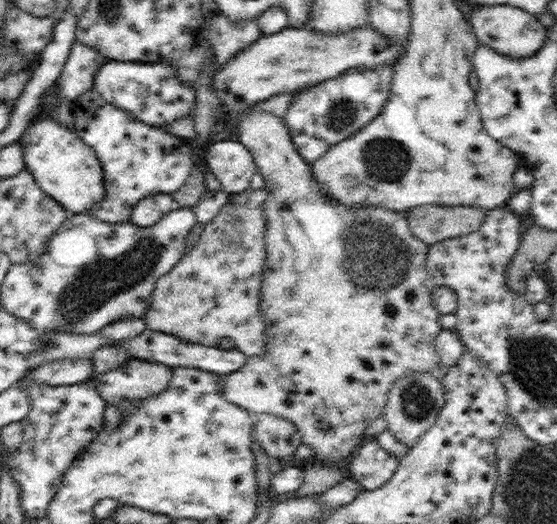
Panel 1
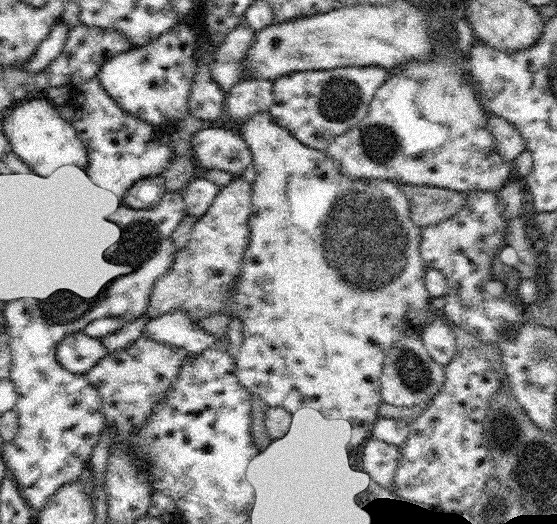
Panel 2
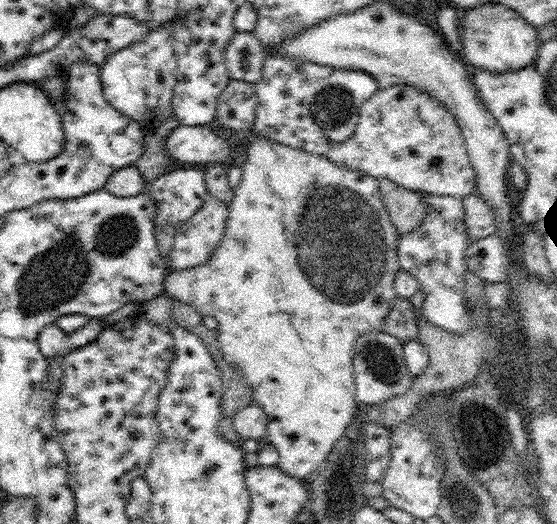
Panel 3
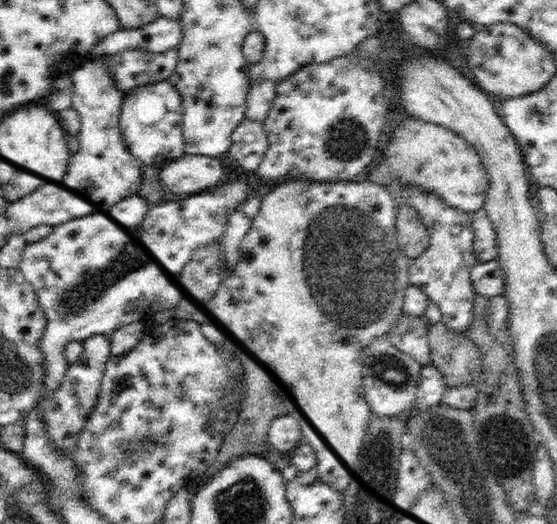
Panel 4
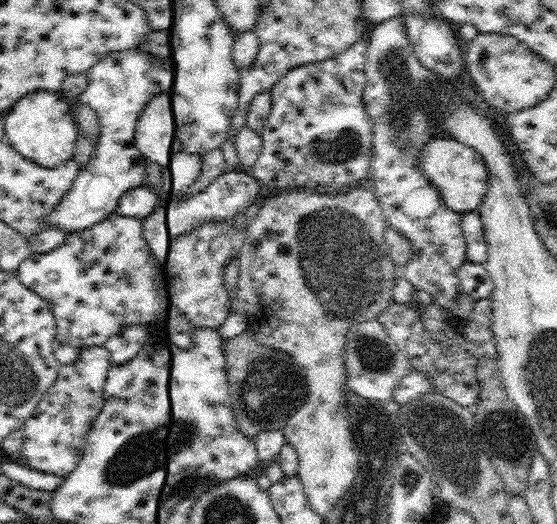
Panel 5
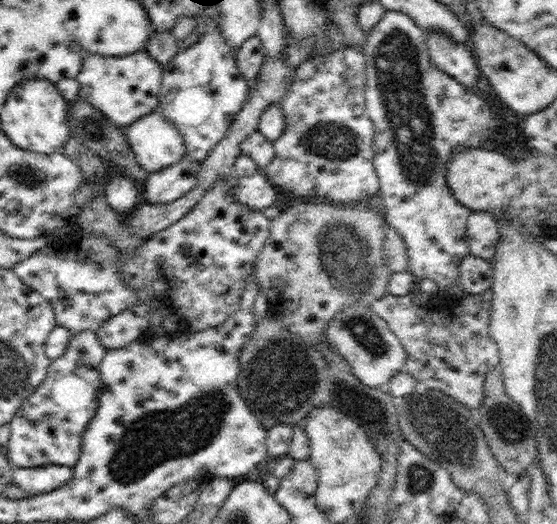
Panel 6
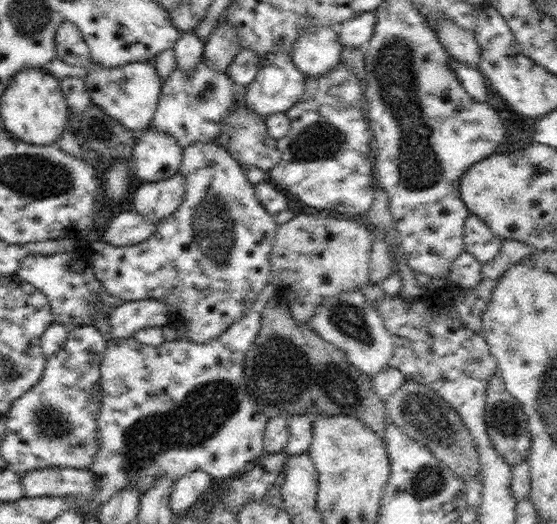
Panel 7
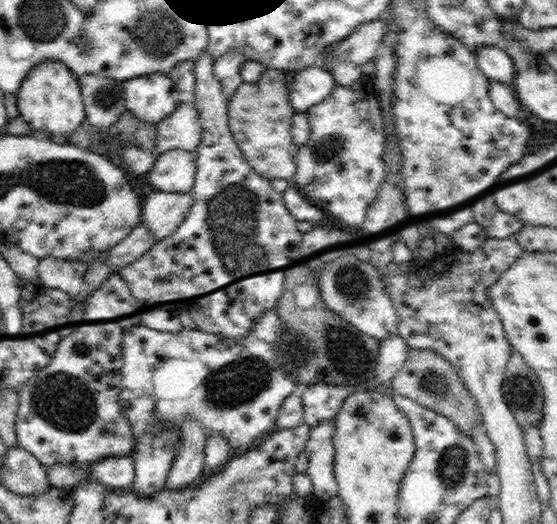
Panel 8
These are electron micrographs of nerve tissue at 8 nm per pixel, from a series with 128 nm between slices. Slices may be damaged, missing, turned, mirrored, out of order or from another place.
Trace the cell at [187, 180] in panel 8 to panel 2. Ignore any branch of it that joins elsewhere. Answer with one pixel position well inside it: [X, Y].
[153, 82]

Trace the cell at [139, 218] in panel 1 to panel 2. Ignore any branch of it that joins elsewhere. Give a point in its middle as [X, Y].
[146, 193]

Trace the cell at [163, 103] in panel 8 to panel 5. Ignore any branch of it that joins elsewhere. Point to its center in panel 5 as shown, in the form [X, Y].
[119, 86]

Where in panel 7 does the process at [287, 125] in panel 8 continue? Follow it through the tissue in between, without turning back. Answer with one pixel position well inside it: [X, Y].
[246, 136]

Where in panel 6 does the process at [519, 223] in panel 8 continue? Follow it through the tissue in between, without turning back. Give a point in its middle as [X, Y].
[483, 235]

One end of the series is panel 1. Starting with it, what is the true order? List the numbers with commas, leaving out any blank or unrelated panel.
1, 2, 3, 4, 5, 6, 7, 8

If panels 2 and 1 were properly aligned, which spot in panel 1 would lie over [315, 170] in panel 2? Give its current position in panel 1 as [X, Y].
[320, 186]

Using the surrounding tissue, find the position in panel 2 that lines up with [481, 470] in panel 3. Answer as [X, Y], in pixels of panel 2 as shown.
[509, 463]

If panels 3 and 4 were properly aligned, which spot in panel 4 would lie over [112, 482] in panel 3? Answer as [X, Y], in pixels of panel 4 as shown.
[144, 499]

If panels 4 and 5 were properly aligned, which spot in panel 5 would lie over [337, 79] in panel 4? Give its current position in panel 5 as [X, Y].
[334, 78]

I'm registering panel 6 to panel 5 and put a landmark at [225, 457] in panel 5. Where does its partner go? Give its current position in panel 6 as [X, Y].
[235, 454]

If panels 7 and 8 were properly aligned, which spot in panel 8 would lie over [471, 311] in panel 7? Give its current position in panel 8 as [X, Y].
[486, 283]

